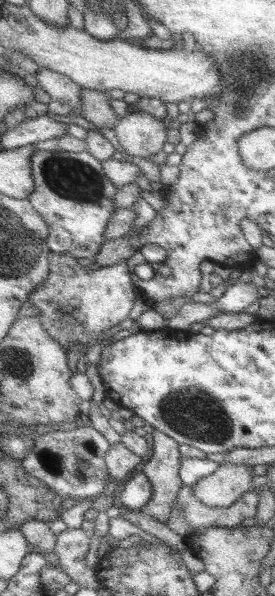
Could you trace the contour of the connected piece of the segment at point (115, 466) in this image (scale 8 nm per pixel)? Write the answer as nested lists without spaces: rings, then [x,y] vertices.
[[[122,442],[109,445],[104,459],[108,474],[114,481],[128,479],[142,465],[142,456],[132,453]]]

